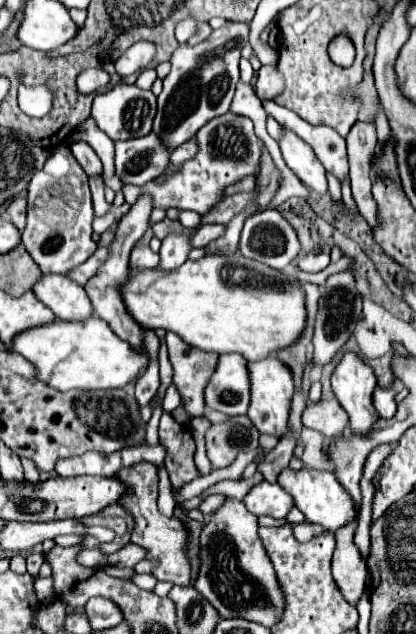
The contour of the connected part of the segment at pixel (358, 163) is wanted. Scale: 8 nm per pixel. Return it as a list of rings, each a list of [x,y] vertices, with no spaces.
[[[357,121],[347,135],[347,151],[349,151],[349,167],[351,167],[349,177],[351,177],[351,189],[359,213],[371,225],[371,229],[377,229],[379,223],[377,203],[371,195],[371,177],[369,177],[375,145],[377,145],[375,125]]]

